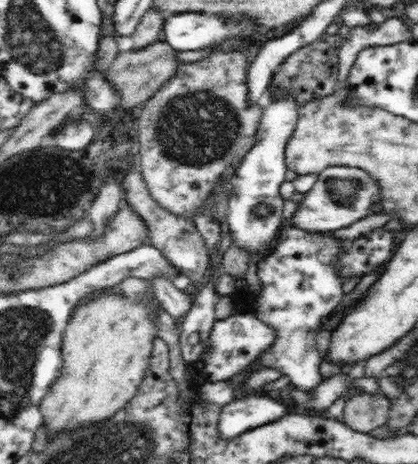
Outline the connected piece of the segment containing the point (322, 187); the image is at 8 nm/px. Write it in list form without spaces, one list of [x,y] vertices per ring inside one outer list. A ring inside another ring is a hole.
[[[327,166],[319,175],[314,187],[298,203],[296,212],[290,218],[290,226],[308,232],[336,232],[373,214],[372,206],[381,203],[381,196],[379,182],[362,167]]]

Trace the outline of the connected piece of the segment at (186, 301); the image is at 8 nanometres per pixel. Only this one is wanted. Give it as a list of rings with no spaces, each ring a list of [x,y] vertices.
[[[154,276],[150,281],[154,285],[154,295],[160,302],[161,308],[175,319],[182,319],[188,314],[194,300],[193,294],[174,287],[170,278],[165,276]]]

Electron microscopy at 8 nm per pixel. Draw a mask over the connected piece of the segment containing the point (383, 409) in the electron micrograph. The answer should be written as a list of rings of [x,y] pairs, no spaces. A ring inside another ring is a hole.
[[[358,394],[345,402],[342,422],[355,431],[368,433],[382,427],[388,420],[390,401],[382,394]]]

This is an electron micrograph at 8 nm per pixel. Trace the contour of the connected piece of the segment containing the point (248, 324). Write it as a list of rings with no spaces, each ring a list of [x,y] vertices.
[[[238,312],[226,320],[217,320],[214,323],[208,336],[208,344],[200,357],[206,362],[206,373],[210,375],[212,382],[223,381],[241,373],[250,362],[260,357],[264,350],[270,349],[270,346],[274,345],[274,340],[276,340],[274,326],[266,325],[266,322],[255,314]]]

